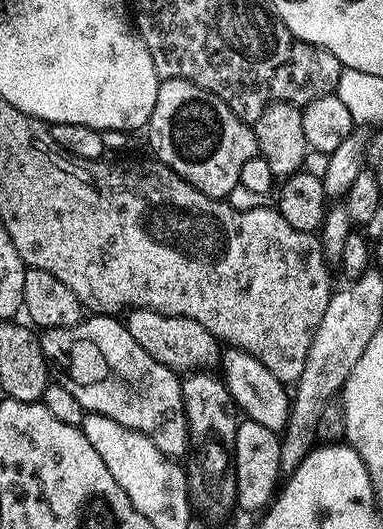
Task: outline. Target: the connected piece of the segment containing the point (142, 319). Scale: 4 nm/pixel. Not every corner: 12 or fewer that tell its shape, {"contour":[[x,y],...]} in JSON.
{"contour":[[137,308],[126,330],[178,374],[218,367],[223,351],[199,322]]}

